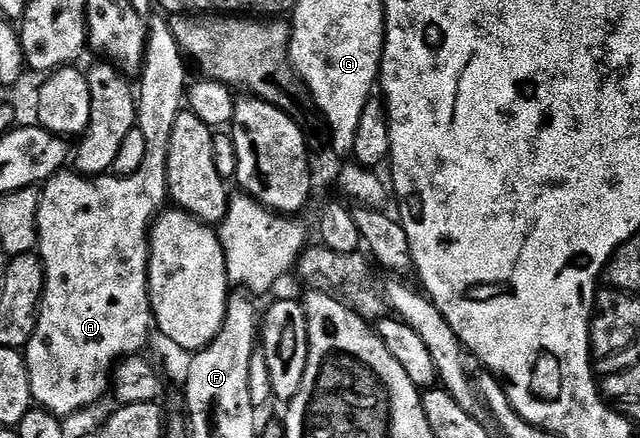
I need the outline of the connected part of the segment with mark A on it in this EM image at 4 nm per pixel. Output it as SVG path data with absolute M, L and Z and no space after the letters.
M155 17L150 23L144 51L146 67L142 70L142 90L140 86L136 94L138 126L148 144L142 167L132 176L114 182L91 180L73 169L63 168L53 174L40 190L36 219L37 253L46 273L46 287L42 293L38 323L24 347L24 357L30 377L31 399L59 420L66 420L69 414L92 405L105 390L107 393L112 367L130 355L141 355L150 338L150 330L152 334L156 326L154 312L150 308L148 284L150 227L168 202L168 144L172 138L172 124L176 122L176 116L183 113L188 98L188 62L178 49L169 21L162 18Z

